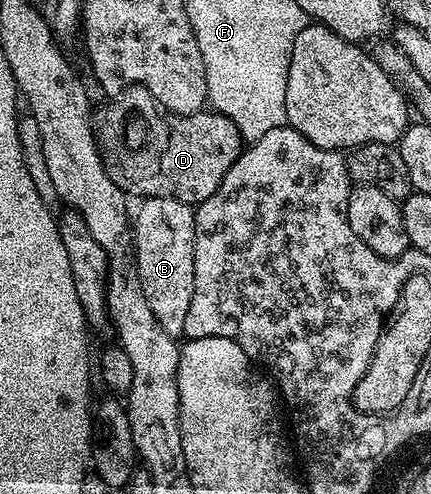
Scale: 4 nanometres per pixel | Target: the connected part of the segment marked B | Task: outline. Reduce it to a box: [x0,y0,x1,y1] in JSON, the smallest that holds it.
[134,198,196,339]

